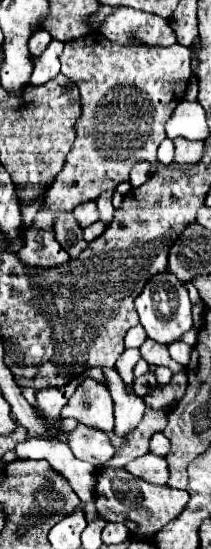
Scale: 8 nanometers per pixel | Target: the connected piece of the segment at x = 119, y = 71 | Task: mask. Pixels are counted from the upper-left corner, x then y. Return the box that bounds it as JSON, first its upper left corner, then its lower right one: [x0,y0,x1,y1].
[17,32,191,266]

